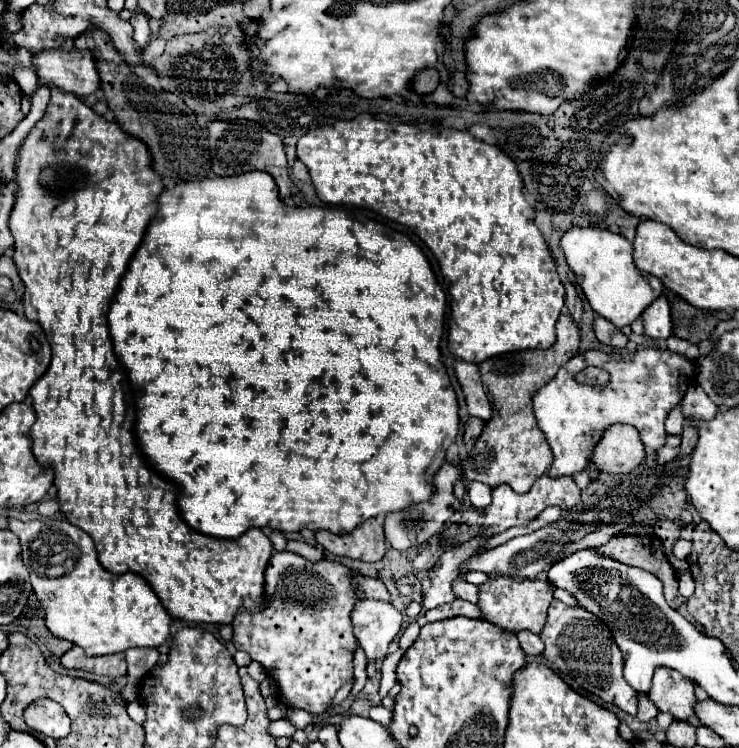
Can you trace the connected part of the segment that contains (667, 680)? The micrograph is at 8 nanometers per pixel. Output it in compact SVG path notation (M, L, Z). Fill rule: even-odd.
M661 666L655 670L649 698L661 712L669 712L677 720L689 720L693 716L693 702L697 700L693 690L695 684L689 678Z

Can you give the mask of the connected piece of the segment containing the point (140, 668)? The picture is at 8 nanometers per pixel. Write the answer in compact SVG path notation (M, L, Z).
M133 648L129 652L125 652L127 658L127 684L137 684L147 670L151 670L157 664L159 652L155 648Z

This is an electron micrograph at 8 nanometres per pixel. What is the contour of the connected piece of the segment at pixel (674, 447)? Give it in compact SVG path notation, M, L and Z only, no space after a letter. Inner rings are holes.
M667 436L663 448L657 450L657 464L665 466L667 462L671 462L679 454L679 444L681 444L681 436Z

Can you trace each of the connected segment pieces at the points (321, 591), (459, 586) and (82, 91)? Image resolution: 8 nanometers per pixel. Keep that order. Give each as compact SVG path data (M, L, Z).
M293 552L273 554L267 566L267 596L271 604L257 612L241 612L233 620L233 644L237 650L245 650L251 660L259 662L277 684L277 700L289 708L299 708L311 714L321 714L333 702L335 692L349 680L353 680L353 650L357 640L353 636L351 610L355 606L357 592L353 588L351 570L339 562L321 560L317 564L305 560Z
M457 578L453 581L452 588L459 600L467 600L473 604L479 600L479 586L471 584L463 578Z
M57 50L57 52L37 52L33 54L33 68L39 76L39 82L57 86L63 92L77 96L89 96L99 90L99 74L95 60L85 50Z

